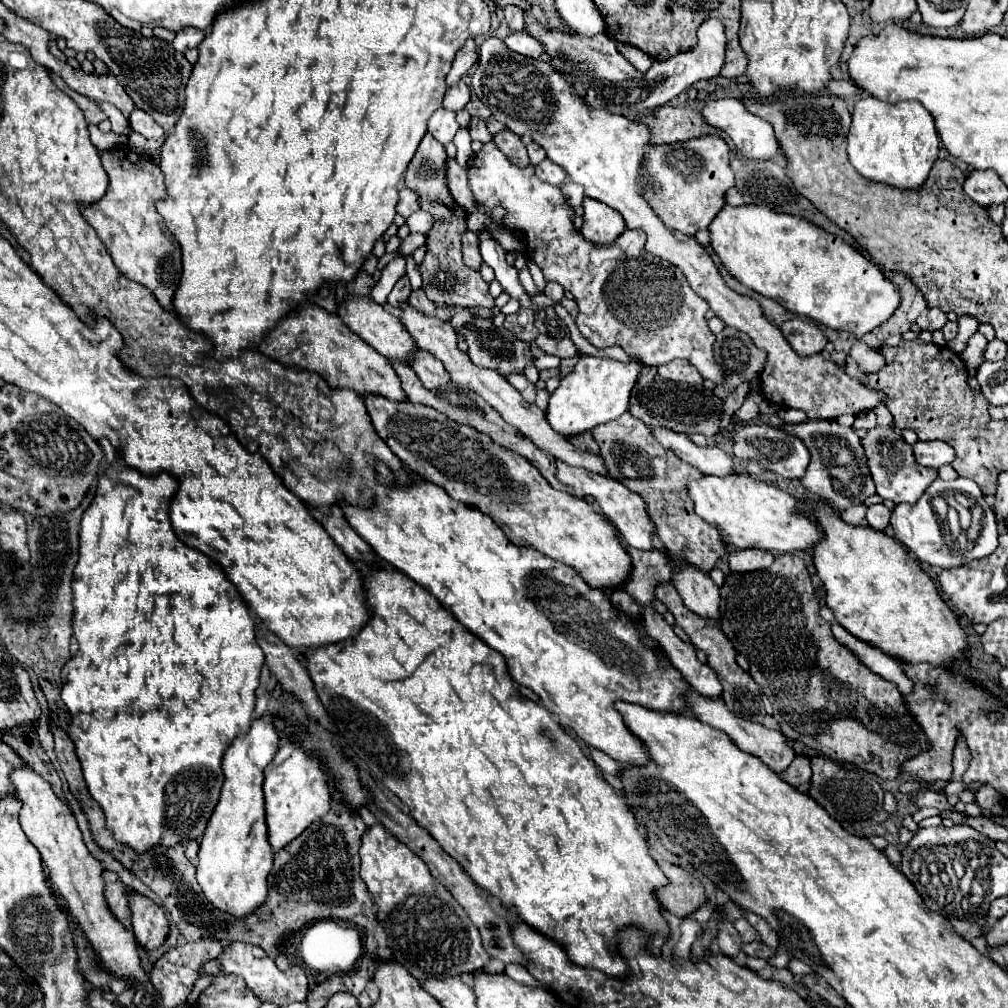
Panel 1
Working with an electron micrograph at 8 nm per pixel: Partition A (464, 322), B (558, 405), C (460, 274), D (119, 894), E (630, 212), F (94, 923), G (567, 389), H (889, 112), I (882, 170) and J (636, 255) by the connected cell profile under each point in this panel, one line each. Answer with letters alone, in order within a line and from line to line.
A
B G
C
D
E
F
H I
J

